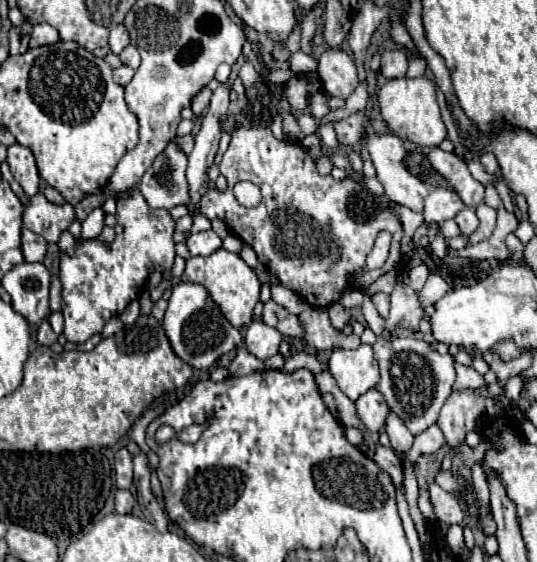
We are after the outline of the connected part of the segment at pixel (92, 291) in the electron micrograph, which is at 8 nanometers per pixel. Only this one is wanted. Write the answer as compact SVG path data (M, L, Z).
M128 188L120 194L116 194L116 220L124 224L124 232L118 234L114 238L112 244L104 244L98 238L92 240L82 240L78 242L78 246L74 248L74 254L66 254L60 252L60 282L62 282L62 314L64 314L64 336L68 338L68 342L74 344L82 344L86 342L92 334L102 332L104 324L112 318L118 316L132 300L136 300L140 296L140 292L144 290L144 284L148 280L150 270L160 270L166 272L172 268L174 264L174 228L176 222L172 220L170 212L166 208L152 208L148 206L148 202L144 200L144 196L140 194L138 188Z

